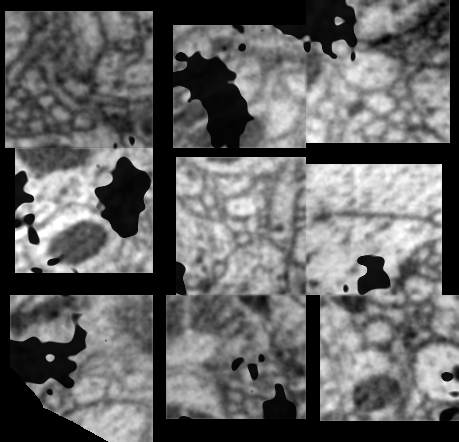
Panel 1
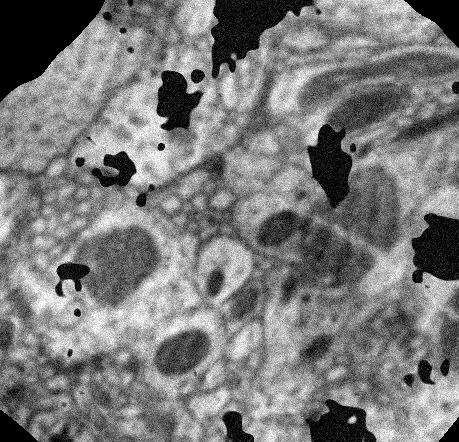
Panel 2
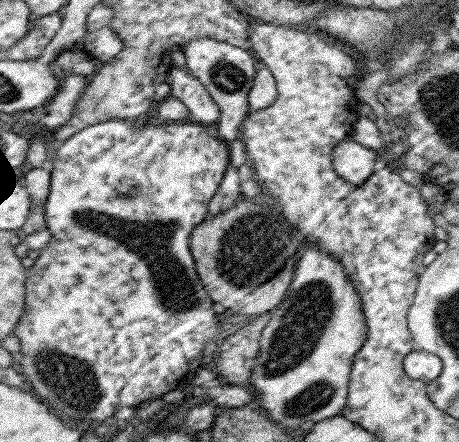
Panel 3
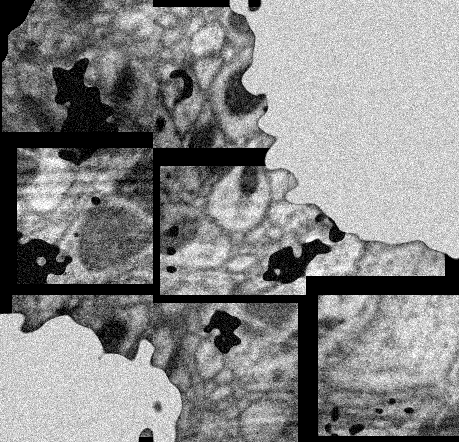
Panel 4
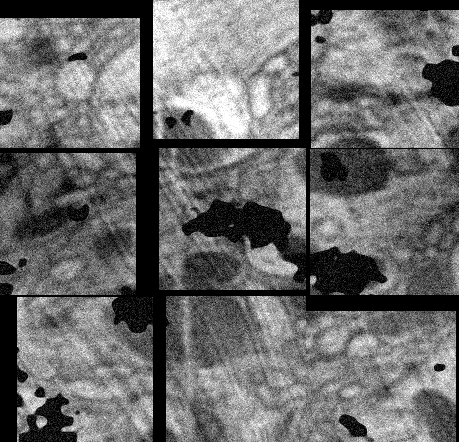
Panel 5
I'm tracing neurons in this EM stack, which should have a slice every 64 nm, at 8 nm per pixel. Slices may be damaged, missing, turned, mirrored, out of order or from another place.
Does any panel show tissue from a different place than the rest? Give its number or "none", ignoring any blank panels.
3

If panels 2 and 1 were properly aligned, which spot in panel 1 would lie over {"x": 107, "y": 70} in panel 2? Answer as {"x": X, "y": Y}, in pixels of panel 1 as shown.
{"x": 339, "y": 198}

